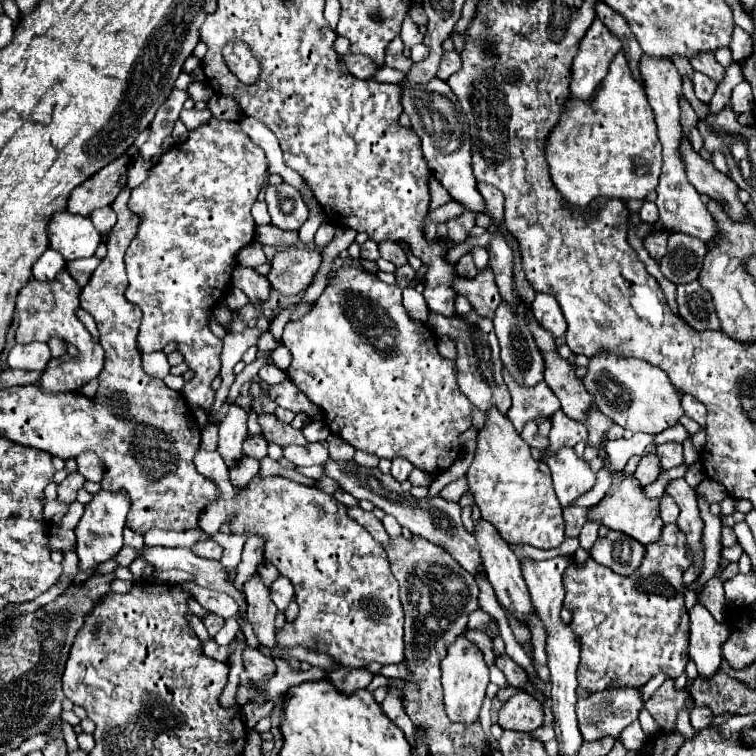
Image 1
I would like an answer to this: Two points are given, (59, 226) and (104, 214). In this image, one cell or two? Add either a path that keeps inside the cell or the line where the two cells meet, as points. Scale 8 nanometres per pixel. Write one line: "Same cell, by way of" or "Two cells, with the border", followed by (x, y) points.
Two cells, with the border (90, 217), (93, 221), (93, 224), (95, 225), (95, 228), (99, 231), (99, 234), (104, 239)

